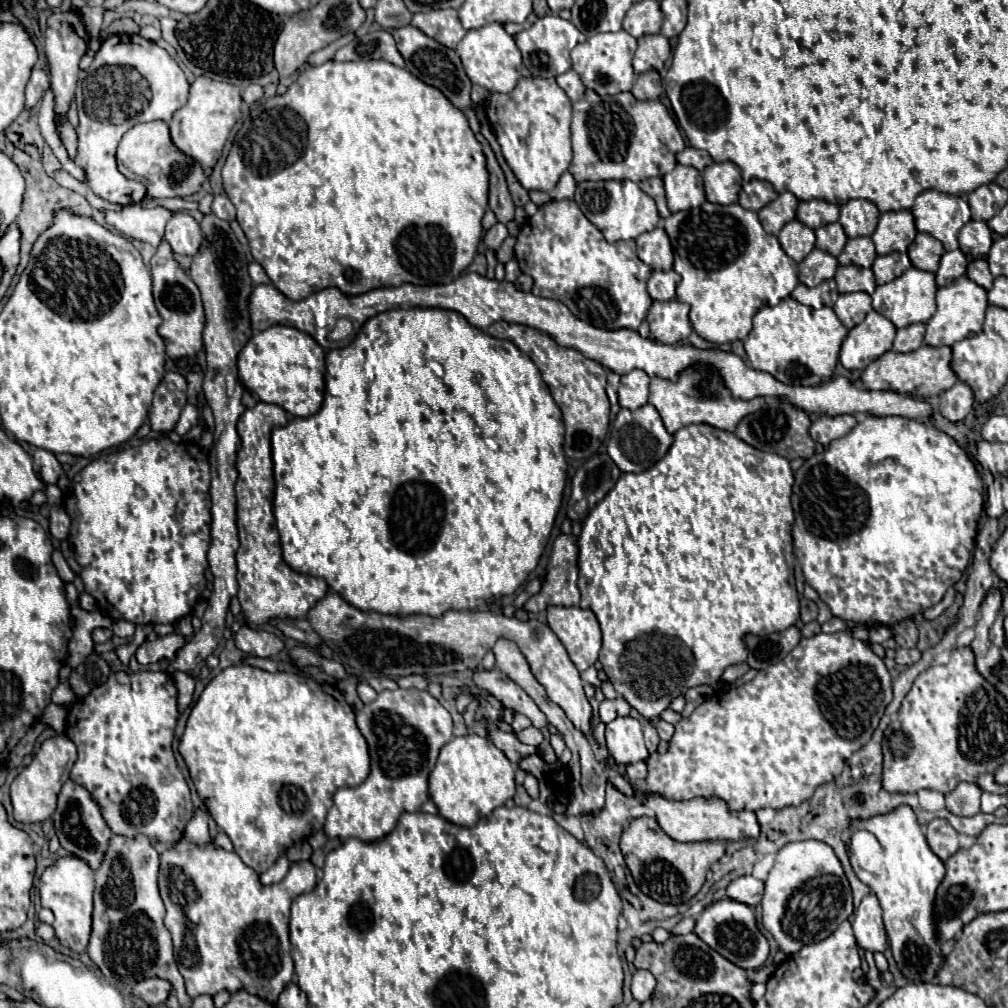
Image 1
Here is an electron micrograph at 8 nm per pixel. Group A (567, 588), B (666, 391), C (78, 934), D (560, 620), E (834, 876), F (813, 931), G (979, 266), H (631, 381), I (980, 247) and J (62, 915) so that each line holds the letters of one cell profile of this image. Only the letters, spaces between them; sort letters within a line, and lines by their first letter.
A
B
C J
D
E F
G
H
I

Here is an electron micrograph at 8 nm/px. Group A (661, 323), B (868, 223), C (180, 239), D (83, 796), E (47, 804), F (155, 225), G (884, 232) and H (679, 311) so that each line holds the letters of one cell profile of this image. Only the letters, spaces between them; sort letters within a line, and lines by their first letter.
A H
B
C
D
E
F
G

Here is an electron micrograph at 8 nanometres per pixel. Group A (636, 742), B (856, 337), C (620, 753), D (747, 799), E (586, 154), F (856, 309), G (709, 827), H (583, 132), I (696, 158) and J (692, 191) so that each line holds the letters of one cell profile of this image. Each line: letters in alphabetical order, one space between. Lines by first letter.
A C
B
D
E H
F
G
I
J

